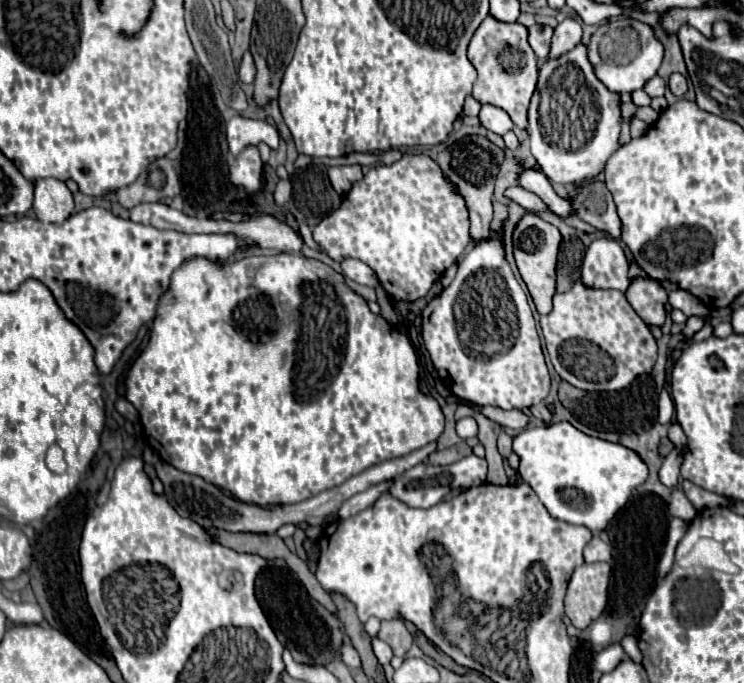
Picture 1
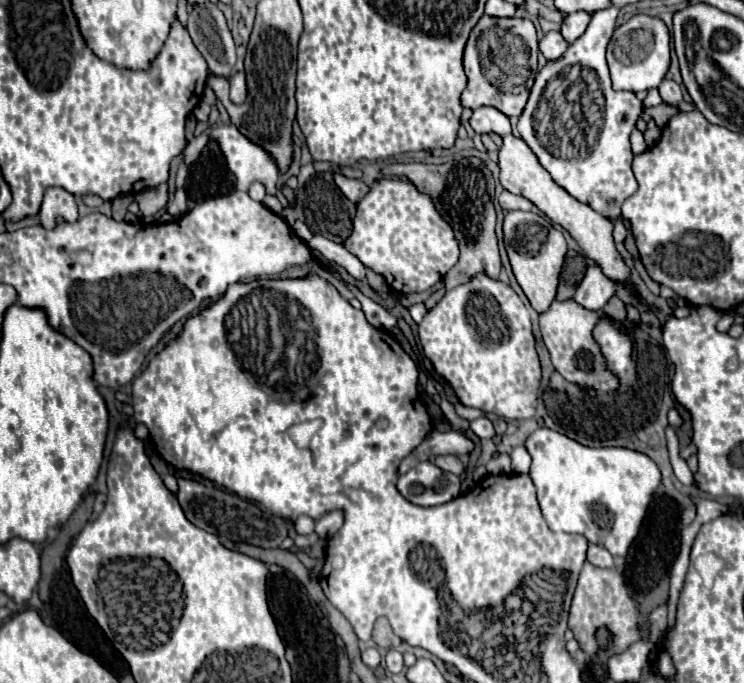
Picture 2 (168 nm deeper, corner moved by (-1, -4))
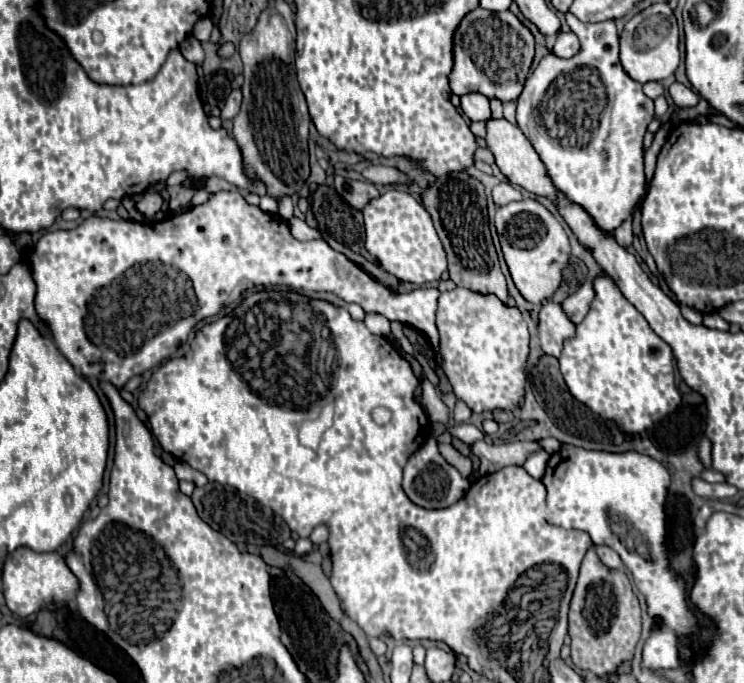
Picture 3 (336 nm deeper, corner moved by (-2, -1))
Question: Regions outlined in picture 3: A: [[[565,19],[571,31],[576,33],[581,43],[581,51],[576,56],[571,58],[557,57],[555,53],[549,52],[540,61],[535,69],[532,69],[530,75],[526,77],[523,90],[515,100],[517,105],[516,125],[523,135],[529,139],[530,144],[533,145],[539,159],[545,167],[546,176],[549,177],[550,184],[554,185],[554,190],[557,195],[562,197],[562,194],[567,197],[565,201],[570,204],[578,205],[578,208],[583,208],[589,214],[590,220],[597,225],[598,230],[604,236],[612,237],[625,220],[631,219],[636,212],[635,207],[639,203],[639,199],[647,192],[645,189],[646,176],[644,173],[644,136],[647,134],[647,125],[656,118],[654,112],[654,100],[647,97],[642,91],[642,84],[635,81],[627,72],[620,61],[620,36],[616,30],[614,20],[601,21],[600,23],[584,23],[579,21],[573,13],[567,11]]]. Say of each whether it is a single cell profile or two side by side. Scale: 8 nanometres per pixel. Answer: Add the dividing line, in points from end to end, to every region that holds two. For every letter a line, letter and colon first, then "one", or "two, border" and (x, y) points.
A: one

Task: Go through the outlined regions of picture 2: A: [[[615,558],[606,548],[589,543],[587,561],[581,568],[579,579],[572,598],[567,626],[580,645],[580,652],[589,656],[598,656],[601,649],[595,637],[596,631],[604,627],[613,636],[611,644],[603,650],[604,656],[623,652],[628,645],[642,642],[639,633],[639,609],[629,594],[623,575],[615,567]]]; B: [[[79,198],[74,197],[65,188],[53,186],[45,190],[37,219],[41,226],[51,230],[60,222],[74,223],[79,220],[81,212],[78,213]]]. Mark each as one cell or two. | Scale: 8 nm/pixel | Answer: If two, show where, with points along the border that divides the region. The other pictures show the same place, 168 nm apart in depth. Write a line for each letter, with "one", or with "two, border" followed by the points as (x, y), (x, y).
A: two, border (587, 562), (600, 567), (614, 566)
B: one

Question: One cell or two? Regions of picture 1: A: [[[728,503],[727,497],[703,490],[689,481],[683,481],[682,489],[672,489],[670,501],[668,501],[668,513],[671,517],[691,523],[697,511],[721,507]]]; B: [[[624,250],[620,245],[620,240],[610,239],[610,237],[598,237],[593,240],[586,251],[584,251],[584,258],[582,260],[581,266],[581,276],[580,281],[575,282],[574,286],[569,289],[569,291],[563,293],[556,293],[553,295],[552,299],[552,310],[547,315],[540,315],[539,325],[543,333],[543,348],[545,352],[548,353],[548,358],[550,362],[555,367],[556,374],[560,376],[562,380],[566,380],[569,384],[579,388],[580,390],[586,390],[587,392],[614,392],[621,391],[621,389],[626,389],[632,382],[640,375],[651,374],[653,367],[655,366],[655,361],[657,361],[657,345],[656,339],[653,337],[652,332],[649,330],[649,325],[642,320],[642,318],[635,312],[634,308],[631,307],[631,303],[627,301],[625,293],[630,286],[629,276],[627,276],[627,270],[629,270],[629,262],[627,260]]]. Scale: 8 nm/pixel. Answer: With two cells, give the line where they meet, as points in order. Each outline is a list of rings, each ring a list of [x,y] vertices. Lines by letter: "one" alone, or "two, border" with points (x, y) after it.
A: two, border (682, 488), (683, 493), (696, 511)
B: two, border (579, 281), (587, 287), (599, 289), (614, 288), (624, 293)

